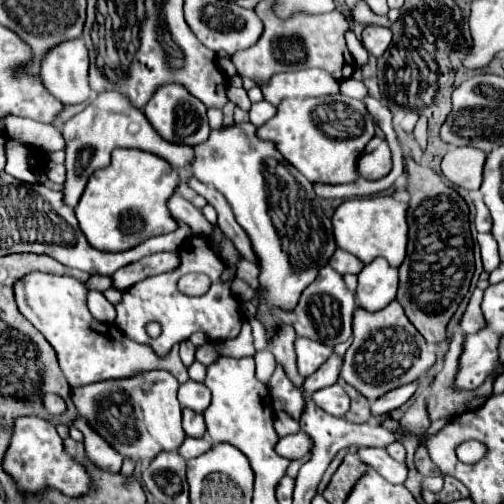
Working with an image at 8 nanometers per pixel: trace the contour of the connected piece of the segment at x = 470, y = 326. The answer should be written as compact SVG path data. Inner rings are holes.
M477 288L469 300L469 306L461 318L461 330L465 334L475 334L477 330L481 330L485 326L485 318L483 318L483 312L481 312L481 298L483 298L483 292Z

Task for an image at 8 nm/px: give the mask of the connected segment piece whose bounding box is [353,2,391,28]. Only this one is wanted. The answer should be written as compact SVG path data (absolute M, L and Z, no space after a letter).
M359 2L357 4L357 8L353 10L353 18L357 20L357 22L361 22L361 24L381 24L381 26L391 26L391 22L389 22L389 18L387 16L377 16L377 14L373 14L371 12L371 8L365 4L365 2Z

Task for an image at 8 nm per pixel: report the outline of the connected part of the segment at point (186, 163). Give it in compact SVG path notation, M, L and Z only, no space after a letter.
M115 90L111 92L101 92L95 96L95 100L77 116L73 116L71 120L65 122L63 126L63 138L67 142L67 180L65 180L65 202L69 206L75 206L85 190L85 184L89 180L89 176L97 170L97 168L105 168L111 160L111 152L115 148L139 148L139 150L147 150L153 152L161 158L165 158L167 162L173 162L173 166L179 168L189 168L193 162L193 148L191 146L177 146L173 142L165 142L165 138L161 138L153 126L149 124L149 120L145 118L143 110L135 108L129 98L125 98L125 94L117 94Z

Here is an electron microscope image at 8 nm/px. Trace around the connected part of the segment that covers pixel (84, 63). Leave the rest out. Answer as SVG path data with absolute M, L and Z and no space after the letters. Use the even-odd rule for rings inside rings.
M81 38L61 42L45 54L41 62L41 82L61 104L81 104L91 100L95 92L87 80L89 58Z

